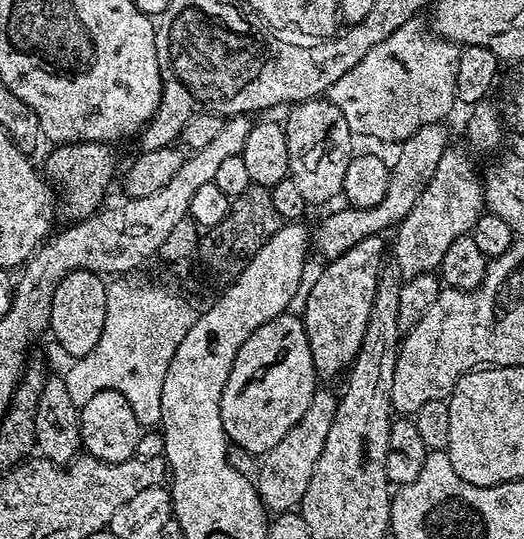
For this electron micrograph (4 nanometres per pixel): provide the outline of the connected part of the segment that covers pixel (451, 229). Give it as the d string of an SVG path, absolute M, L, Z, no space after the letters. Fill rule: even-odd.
M450 149L439 157L439 166L435 169L435 177L431 177L431 185L423 189L419 201L415 201L415 209L407 213L407 217L396 228L393 243L391 239L391 259L395 264L396 270L402 276L428 275L436 272L440 268L445 252L451 246L451 241L455 241L461 235L468 235L473 230L475 221L486 210L485 188L483 186L482 176L479 171L473 168L473 159L469 155L464 155L461 151Z

